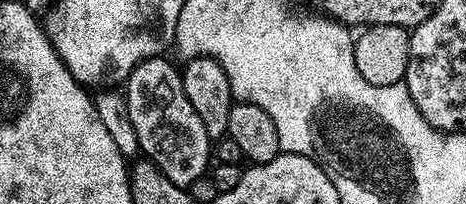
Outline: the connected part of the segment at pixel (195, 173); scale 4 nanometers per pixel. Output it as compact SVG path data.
M158 56L140 62L130 72L128 82L124 83L123 97L127 104L127 112L131 112L131 124L135 124L135 136L140 153L154 162L163 172L163 176L171 180L171 184L187 188L195 180L206 177L210 169L211 139L207 136L207 128L203 128L203 120L199 120L199 112L191 108L191 100L187 100L187 92L183 92L180 69L176 65L173 67L167 59L168 57Z

